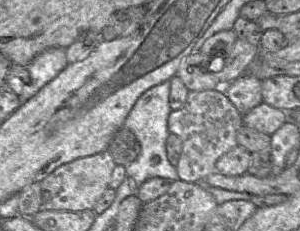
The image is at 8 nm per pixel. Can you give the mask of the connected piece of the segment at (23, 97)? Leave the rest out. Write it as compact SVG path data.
M52 47L39 53L26 67L30 75L30 83L19 96L21 104L52 81L67 65L65 48Z

